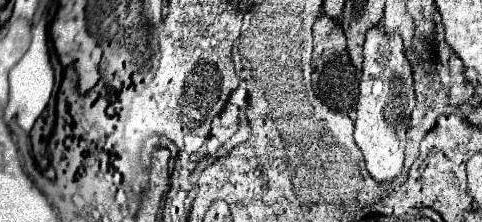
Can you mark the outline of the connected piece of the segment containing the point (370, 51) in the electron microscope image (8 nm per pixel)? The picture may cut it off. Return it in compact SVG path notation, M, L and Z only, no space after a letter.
M375 27L367 33L363 55L365 61L357 101L355 143L365 157L369 175L377 183L391 183L403 173L405 133L409 129L409 115L415 107L411 67L403 53L401 37L391 37L381 27Z

